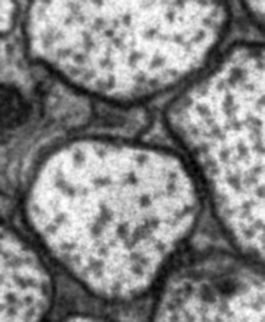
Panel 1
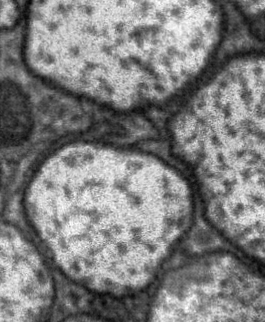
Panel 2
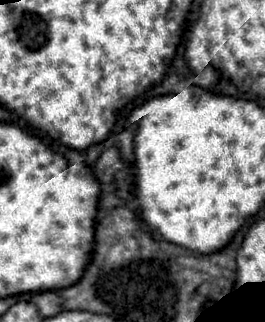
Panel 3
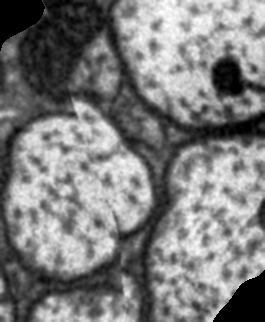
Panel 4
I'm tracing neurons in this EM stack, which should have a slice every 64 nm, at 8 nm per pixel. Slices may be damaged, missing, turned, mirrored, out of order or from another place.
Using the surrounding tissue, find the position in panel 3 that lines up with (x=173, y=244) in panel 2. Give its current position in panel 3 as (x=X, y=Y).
(x=212, y=94)

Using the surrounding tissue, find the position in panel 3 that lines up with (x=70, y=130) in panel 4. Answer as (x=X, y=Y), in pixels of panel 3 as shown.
(x=175, y=225)

